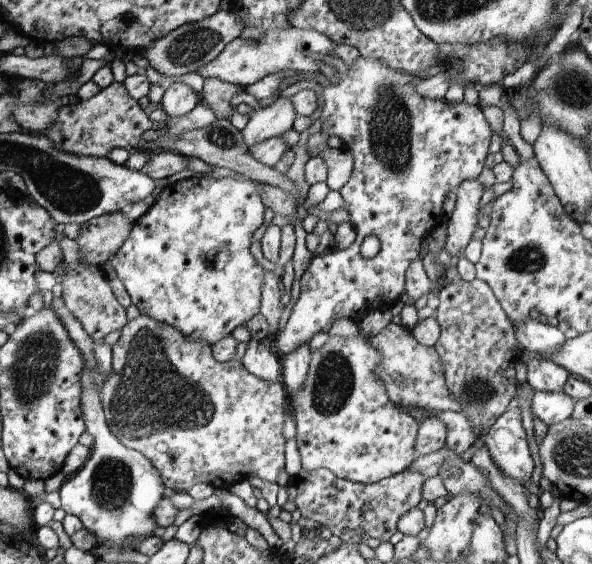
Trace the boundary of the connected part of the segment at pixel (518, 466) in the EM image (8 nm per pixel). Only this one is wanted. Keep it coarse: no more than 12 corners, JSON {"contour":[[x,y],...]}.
{"contour":[[505,412],[485,434],[495,466],[520,485],[531,480],[521,415]]}

